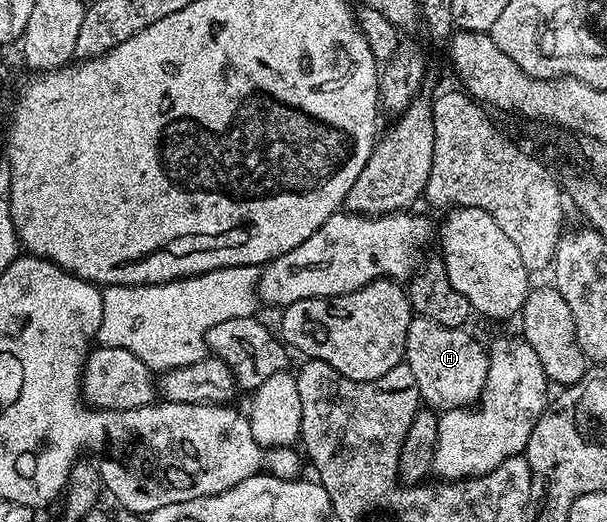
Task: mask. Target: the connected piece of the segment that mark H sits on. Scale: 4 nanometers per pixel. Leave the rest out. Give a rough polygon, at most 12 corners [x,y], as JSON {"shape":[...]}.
{"shape":[[412,318],[405,362],[436,412],[483,397],[489,355],[461,327]]}

